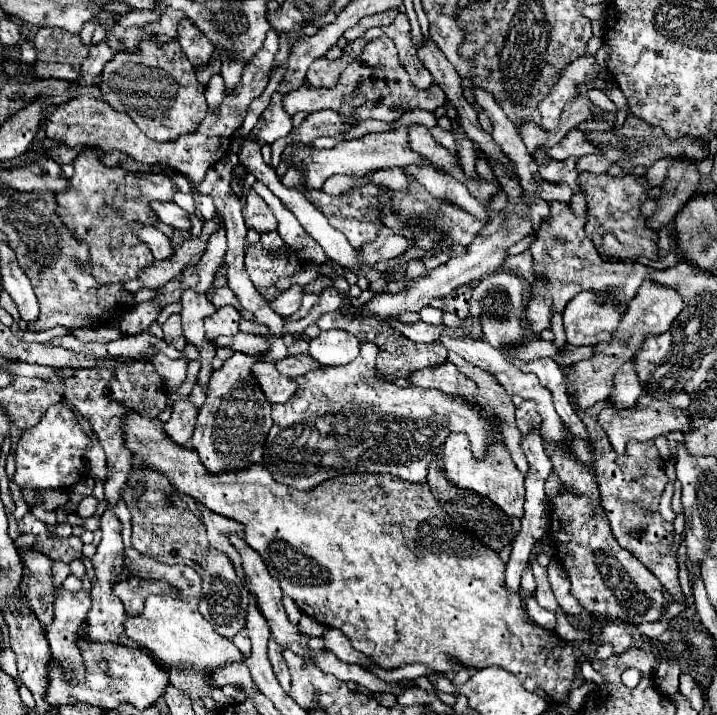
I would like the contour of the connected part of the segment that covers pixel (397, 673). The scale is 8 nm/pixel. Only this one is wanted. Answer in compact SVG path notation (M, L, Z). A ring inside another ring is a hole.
M406 664L406 666L400 666L400 668L394 668L394 670L384 670L384 668L368 668L372 670L376 676L384 678L384 680L416 680L420 676L428 676L430 674L430 668L424 666L424 664Z

